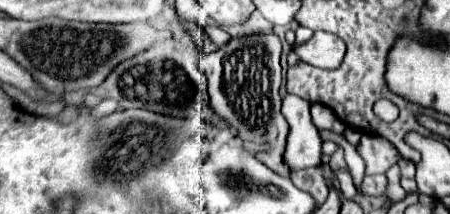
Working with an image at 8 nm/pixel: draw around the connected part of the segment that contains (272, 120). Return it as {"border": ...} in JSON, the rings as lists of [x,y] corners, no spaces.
{"border":[[[270,31],[266,35],[248,35],[240,39],[232,39],[226,47],[206,55],[200,61],[202,71],[208,77],[208,95],[210,95],[210,109],[226,121],[230,129],[236,131],[236,139],[240,141],[250,141],[256,145],[266,145],[268,149],[264,153],[258,153],[258,159],[270,167],[274,173],[282,177],[290,177],[292,169],[284,161],[284,149],[286,149],[286,139],[290,133],[288,121],[280,113],[280,39]]]}

